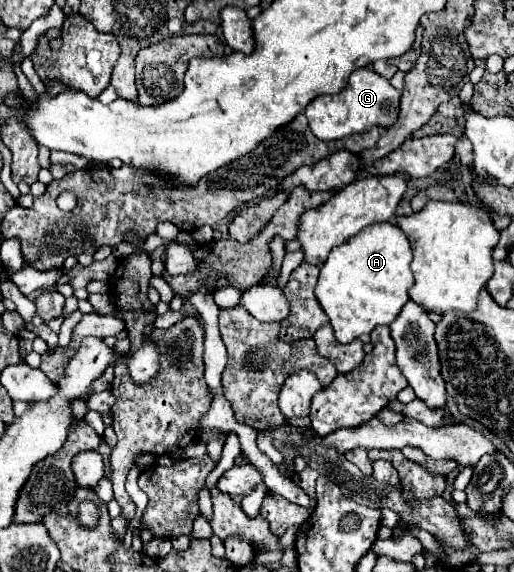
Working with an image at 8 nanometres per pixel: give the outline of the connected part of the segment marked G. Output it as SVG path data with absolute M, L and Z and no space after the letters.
M363 67L351 73L349 83L341 93L319 95L317 99L313 99L307 105L305 115L309 119L309 127L313 135L319 137L321 141L343 139L355 133L365 133L373 127L389 129L393 121L397 121L399 117L399 99L401 99L401 91L397 91L385 77Z

